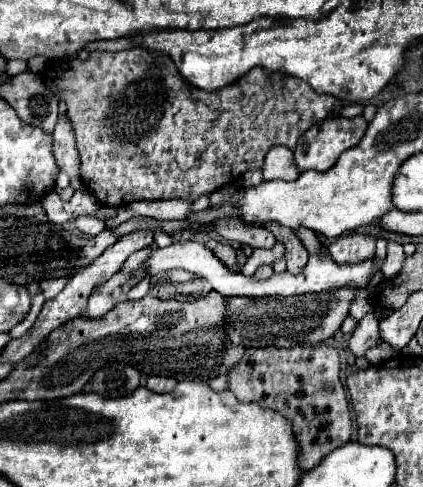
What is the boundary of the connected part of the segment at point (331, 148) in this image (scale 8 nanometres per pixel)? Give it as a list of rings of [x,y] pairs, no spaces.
[[[363,116],[355,118],[327,118],[313,124],[295,146],[297,168],[303,170],[329,170],[339,154],[355,146],[365,134],[367,122]]]

